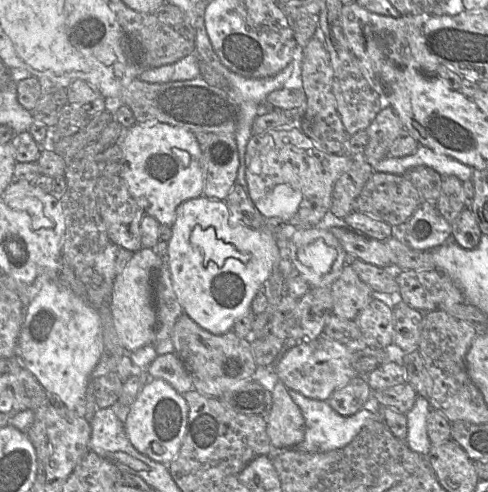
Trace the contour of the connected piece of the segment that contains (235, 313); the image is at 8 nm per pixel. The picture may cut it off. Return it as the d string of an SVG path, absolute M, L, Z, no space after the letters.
M201 195L182 202L176 209L167 250L173 289L183 312L214 335L232 330L235 321L250 309L258 289L272 273L277 257L278 247L272 230L254 230L239 225L231 217L224 200L212 200Z

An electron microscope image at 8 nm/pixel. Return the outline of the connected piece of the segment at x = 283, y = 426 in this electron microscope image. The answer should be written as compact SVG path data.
M279 379L273 391L267 434L271 446L275 449L294 448L305 435L303 415L290 397L289 389Z

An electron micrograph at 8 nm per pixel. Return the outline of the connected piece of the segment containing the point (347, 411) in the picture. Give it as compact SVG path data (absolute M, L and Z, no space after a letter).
M356 376L345 386L337 389L328 399L330 406L342 416L351 416L363 408L372 395L366 377Z

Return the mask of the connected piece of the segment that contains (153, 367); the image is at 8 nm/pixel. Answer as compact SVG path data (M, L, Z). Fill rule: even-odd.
M175 352L157 355L147 369L151 378L166 381L181 395L193 388L192 378Z

